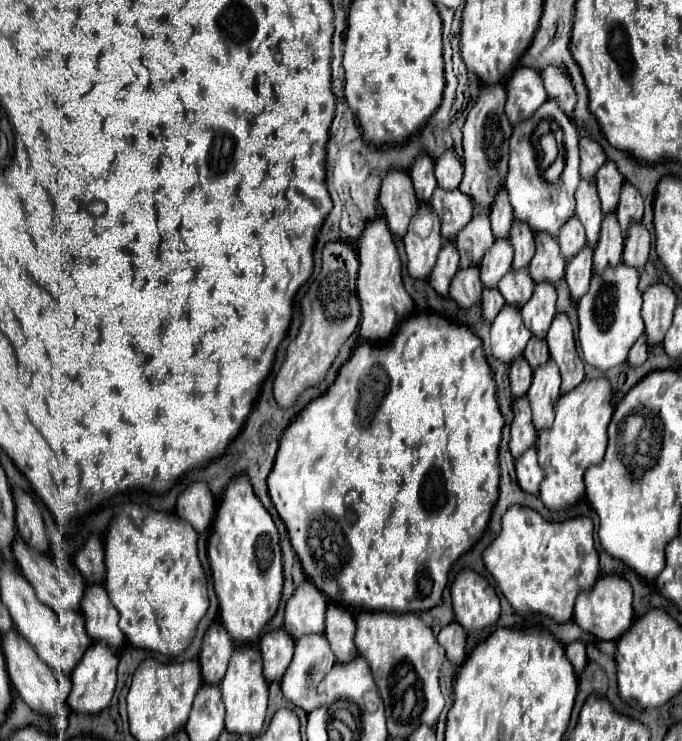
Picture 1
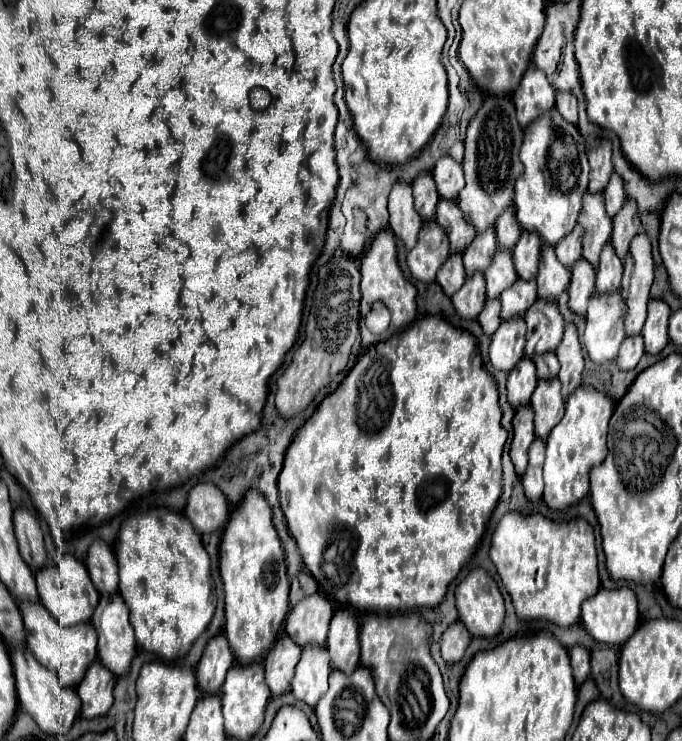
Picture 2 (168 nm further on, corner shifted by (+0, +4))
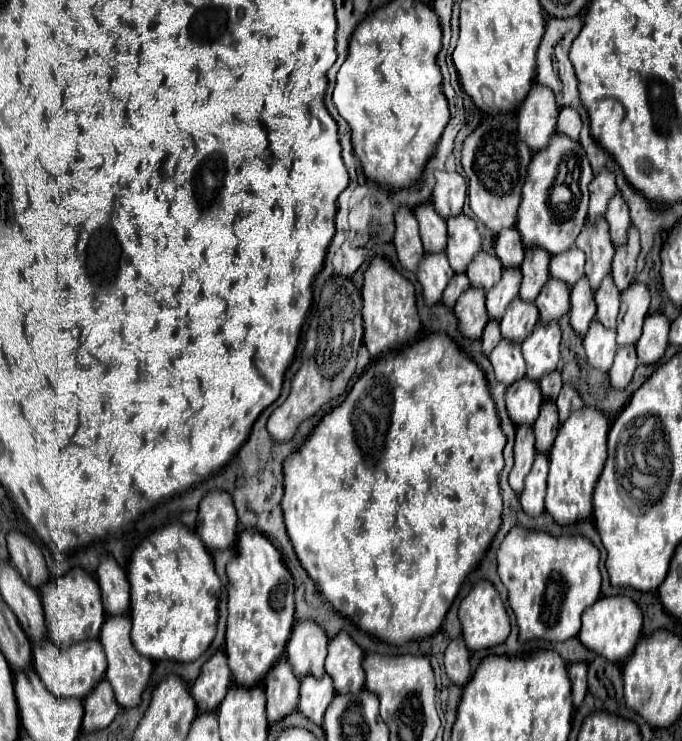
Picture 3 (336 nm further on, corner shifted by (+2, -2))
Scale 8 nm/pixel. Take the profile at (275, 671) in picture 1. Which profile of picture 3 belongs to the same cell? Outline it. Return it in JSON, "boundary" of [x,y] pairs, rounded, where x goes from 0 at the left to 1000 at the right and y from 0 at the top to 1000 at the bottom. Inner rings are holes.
{"boundary":[[[413,888],[387,915],[387,931],[390,931],[390,961],[396,974],[413,972],[419,964],[425,964],[437,950],[437,928],[440,918],[431,912],[425,893]]]}

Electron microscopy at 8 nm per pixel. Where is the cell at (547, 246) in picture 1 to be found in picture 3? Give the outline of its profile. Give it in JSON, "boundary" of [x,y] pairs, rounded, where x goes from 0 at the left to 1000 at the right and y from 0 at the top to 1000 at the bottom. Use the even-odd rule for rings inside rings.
{"boundary":[[[806,378],[801,381],[801,389],[789,397],[789,405],[783,408],[786,416],[792,418],[792,432],[806,435],[824,429],[836,418],[836,389],[833,383],[824,383],[821,378]]]}

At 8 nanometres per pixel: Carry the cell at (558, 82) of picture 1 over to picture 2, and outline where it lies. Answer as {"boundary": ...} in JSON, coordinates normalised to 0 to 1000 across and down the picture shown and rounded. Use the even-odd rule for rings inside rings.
{"boundary":[[[818,124],[815,127],[815,146],[836,167],[848,167],[848,138],[839,127]]]}

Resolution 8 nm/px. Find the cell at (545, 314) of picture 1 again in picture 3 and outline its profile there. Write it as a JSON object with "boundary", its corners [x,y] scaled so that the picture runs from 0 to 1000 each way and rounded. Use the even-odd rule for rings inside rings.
{"boundary":[[[789,435],[777,453],[765,462],[765,480],[771,486],[771,507],[780,513],[795,510],[809,502],[821,483],[824,445],[818,435],[795,437]]]}

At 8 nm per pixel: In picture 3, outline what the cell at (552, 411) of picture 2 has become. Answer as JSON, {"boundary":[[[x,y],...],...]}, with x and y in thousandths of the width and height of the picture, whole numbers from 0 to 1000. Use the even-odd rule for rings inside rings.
{"boundary":[[[798,540],[795,551],[792,551],[792,561],[783,570],[783,588],[786,588],[786,605],[789,610],[804,610],[809,605],[812,588],[821,578],[821,567],[818,567],[818,551],[812,540]]]}

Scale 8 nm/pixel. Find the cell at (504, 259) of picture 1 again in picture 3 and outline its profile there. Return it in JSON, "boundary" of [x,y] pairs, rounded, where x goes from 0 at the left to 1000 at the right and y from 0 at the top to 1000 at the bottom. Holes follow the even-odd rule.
{"boundary":[[[760,362],[736,364],[736,378],[724,383],[724,389],[718,389],[718,394],[713,397],[713,416],[718,429],[733,432],[739,426],[742,413],[760,399],[762,378],[765,378],[765,370],[760,367]]]}

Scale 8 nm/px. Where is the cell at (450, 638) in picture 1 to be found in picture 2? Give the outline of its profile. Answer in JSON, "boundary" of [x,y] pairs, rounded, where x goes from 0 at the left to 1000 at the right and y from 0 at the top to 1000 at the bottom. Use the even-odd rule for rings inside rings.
{"boundary":[[[669,839],[663,845],[657,845],[657,850],[648,856],[645,872],[648,872],[648,888],[657,896],[669,896],[677,891],[686,869],[689,869],[692,858],[686,856],[686,850],[680,848],[677,839]]]}

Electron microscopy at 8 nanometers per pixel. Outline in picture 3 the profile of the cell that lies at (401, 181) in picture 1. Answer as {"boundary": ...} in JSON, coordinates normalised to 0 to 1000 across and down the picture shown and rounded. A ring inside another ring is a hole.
{"boundary":[[[584,281],[584,286],[578,289],[578,300],[581,300],[581,316],[578,316],[581,345],[595,364],[607,367],[616,348],[622,345],[619,324],[613,316],[613,300],[604,283],[598,281]]]}

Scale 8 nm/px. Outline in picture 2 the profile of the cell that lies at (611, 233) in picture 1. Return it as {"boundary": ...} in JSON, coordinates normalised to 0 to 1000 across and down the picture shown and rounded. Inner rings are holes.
{"boundary":[[[891,327],[880,343],[880,359],[874,364],[874,397],[900,397],[909,391],[912,351],[903,348],[897,329]]]}

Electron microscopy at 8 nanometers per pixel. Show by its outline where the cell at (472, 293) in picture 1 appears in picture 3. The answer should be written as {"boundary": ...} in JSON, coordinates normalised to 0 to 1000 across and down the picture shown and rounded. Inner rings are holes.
{"boundary":[[[686,389],[669,408],[666,421],[674,432],[674,445],[686,456],[704,456],[713,435],[713,394],[710,389]]]}

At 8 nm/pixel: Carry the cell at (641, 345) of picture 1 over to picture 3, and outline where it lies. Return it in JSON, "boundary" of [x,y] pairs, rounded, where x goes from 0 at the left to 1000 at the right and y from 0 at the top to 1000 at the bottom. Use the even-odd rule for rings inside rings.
{"boundary":[[[918,467],[918,470],[906,470],[903,472],[903,483],[900,483],[900,491],[894,497],[894,518],[897,524],[918,524],[921,516],[927,513],[930,507],[930,499],[933,499],[933,470],[930,467]]]}

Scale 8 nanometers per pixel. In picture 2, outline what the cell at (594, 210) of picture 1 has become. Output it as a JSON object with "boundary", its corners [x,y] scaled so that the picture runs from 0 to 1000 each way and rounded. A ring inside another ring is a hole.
{"boundary":[[[862,259],[856,265],[848,302],[856,308],[856,324],[853,324],[856,348],[874,362],[880,337],[886,335],[886,329],[894,327],[894,316],[897,316],[897,294],[886,283],[883,262]]]}

